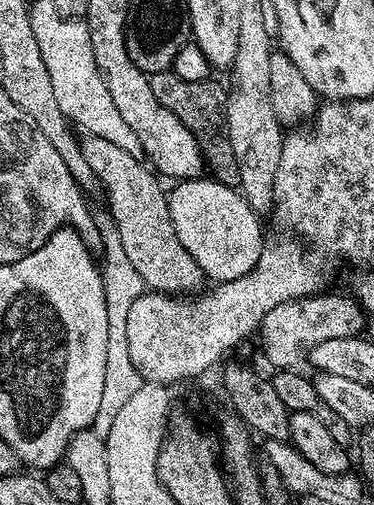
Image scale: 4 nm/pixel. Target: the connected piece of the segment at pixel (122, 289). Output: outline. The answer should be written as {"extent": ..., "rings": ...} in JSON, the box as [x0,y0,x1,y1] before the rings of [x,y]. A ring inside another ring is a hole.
{"extent":[93,212,145,435],"rings":[[[96,212],[94,218],[99,232],[101,254],[103,253],[101,272],[105,291],[105,311],[109,315],[109,347],[105,350],[105,387],[101,394],[101,407],[97,407],[97,419],[93,428],[95,432],[106,435],[109,427],[113,427],[113,419],[117,419],[121,407],[125,407],[127,400],[145,383],[137,367],[133,367],[133,359],[129,359],[129,339],[126,338],[129,307],[137,303],[137,299],[145,291],[145,286],[141,275],[137,275],[133,263],[129,263],[129,255],[125,255],[125,247],[121,247],[121,235],[117,235],[117,227],[110,213]]]}

